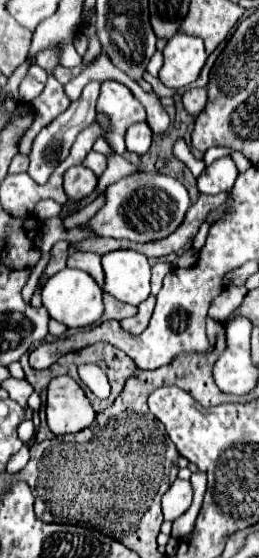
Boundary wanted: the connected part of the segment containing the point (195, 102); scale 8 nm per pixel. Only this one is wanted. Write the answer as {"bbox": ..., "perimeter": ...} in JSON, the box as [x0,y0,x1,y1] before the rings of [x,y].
{"bbox":[183,88,207,116],"perimeter":[[[191,88],[183,94],[183,106],[191,116],[199,116],[207,104],[207,88]]]}

